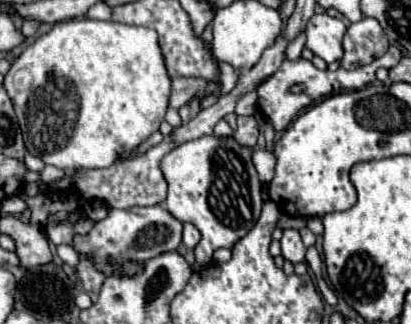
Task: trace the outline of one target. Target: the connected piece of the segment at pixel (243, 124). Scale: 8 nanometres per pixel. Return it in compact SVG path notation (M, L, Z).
M237 116L237 130L233 134L235 142L239 146L253 150L257 144L257 136L259 136L259 122L255 120L255 116Z

